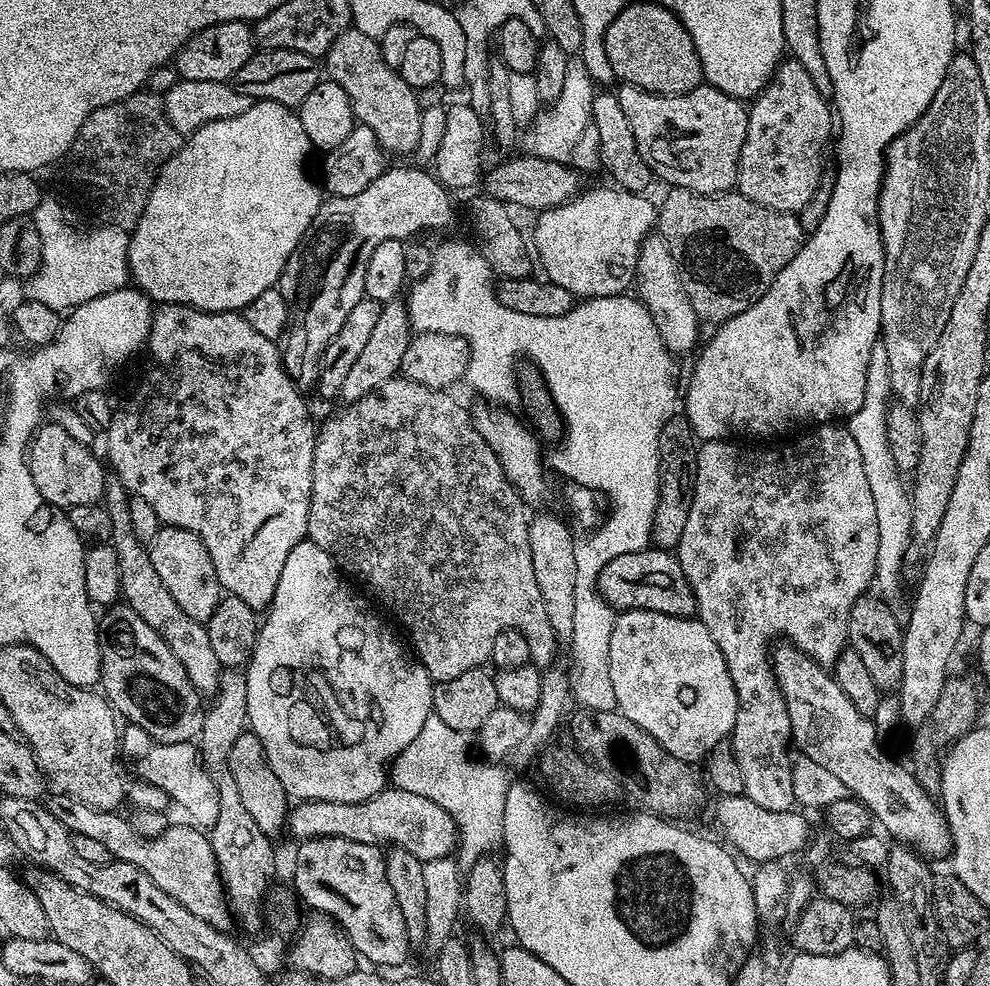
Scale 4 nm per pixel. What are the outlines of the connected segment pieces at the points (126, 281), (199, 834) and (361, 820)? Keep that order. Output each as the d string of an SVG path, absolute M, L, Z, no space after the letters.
M45 195L32 211L31 222L42 238L42 262L33 276L27 277L27 299L42 302L58 313L77 308L102 294L110 294L130 284L128 237L123 228L99 226L89 232L75 232L64 217L64 208L54 197Z
M55 795L47 797L48 812L54 814L54 818L58 818L58 822L62 822L62 826L66 826L73 836L85 836L103 842L114 860L138 866L138 870L145 872L158 890L166 890L174 902L182 902L182 906L186 906L194 918L202 918L202 922L221 930L231 929L234 913L220 880L219 866L207 831L191 823L173 823L157 837L143 837L132 828L127 815L119 816L119 811L97 812L73 796Z
M391 786L362 802L306 800L297 803L288 813L286 832L289 837L297 836L300 842L329 836L346 838L350 842L405 848L414 854L414 858L422 861L449 858L458 848L456 823L446 810L442 810L442 806Z

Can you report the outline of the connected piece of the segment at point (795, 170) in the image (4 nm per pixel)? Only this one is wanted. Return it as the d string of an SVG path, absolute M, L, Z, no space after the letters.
M781 59L772 81L748 108L746 142L742 142L735 187L763 208L799 214L818 186L820 167L826 155L824 147L827 144L829 147L833 132L833 109L826 97L818 94L802 62Z

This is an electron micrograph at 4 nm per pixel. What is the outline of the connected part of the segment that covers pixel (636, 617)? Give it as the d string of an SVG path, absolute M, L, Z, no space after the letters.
M634 610L633 612L620 612L614 622L614 630L610 630L610 654L608 655L608 671L606 673L606 684L612 687L612 696L616 699L615 707L634 726L646 730L663 746L674 758L687 760L689 762L703 761L709 752L714 750L714 746L725 743L731 737L734 730L734 722L738 714L738 694L734 690L734 682L730 682L730 670L726 670L726 658L722 658L722 650L718 650L718 642L710 638L710 630L702 626L698 618L687 616L671 616L670 614L658 614L650 610Z

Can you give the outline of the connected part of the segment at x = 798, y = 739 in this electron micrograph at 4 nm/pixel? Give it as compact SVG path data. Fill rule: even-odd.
M781 643L779 647L770 659L776 685L786 702L786 714L790 714L792 744L800 747L797 749L806 758L835 774L849 794L871 810L873 821L881 824L893 841L906 844L933 861L943 856L945 859L952 851L952 835L941 805L916 781L913 772L880 749L871 719L854 710L854 702L842 694L842 686L838 686L825 665L810 659L790 643Z

